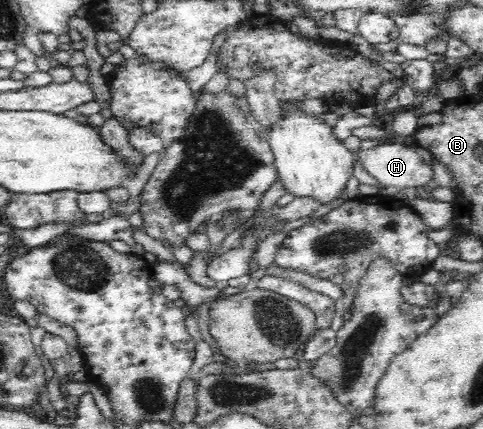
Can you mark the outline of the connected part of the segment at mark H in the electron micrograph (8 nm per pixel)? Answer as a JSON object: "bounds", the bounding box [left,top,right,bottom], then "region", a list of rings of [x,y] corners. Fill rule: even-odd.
{"bounds":[355,141,434,190],"region":[[[379,141],[372,149],[360,149],[356,152],[355,160],[384,190],[422,189],[434,176],[432,166],[422,162],[422,158],[412,147],[400,143]]]}

